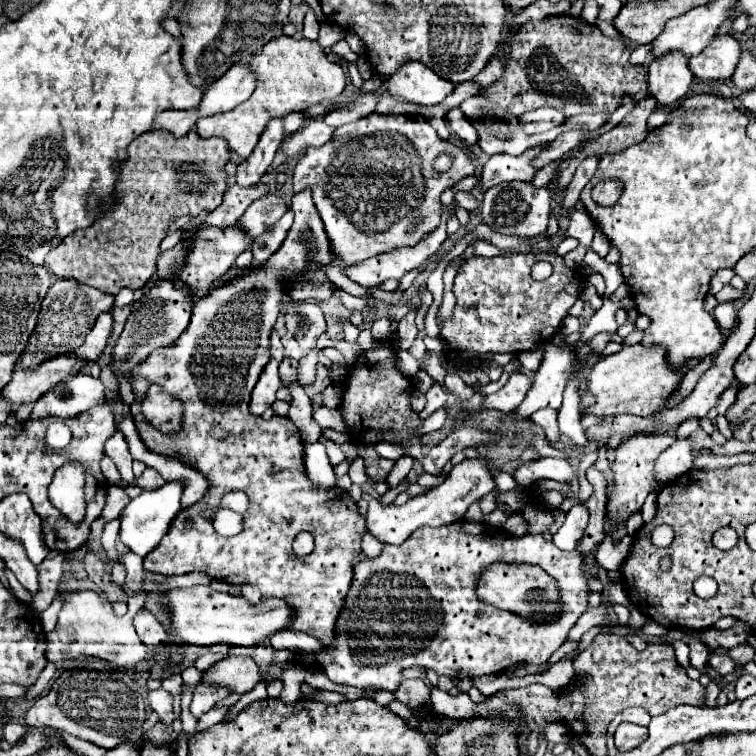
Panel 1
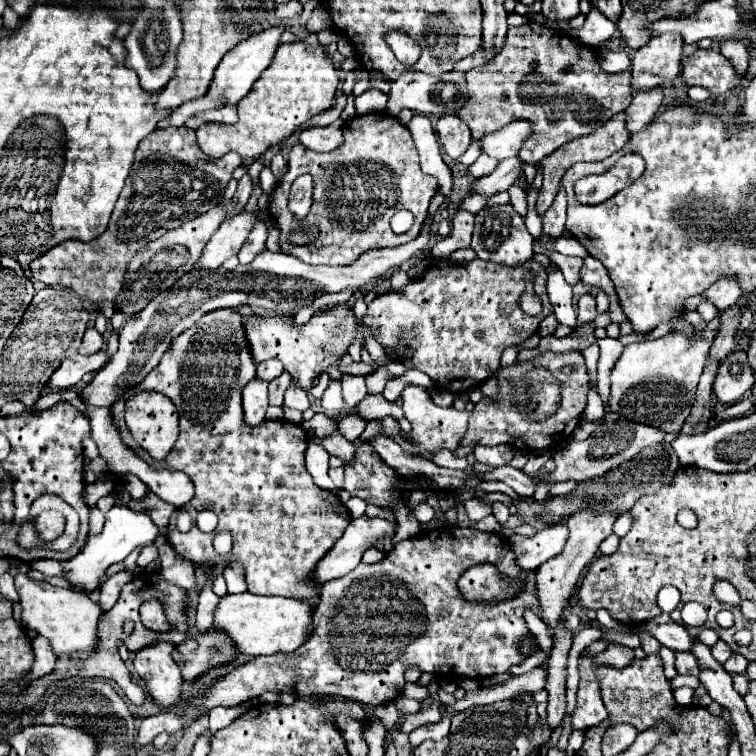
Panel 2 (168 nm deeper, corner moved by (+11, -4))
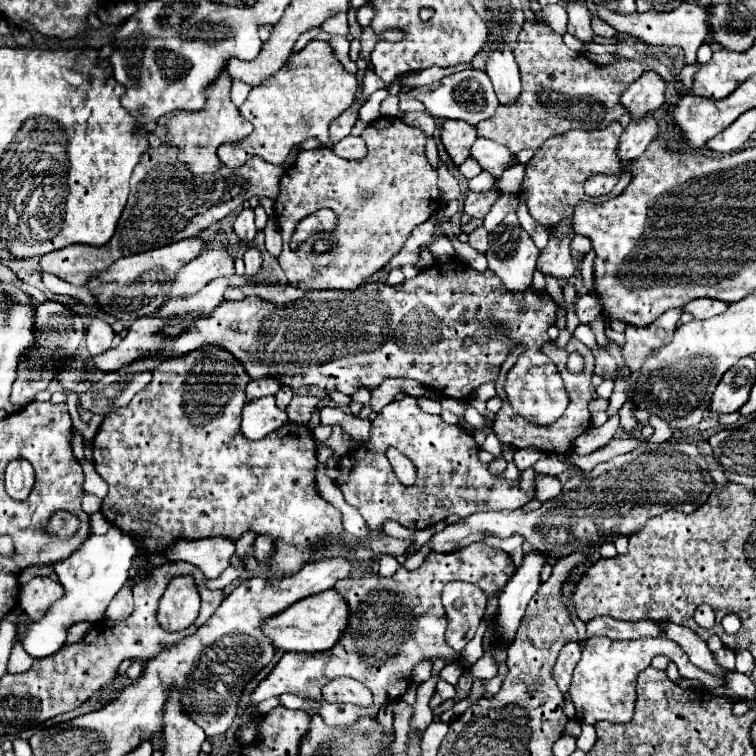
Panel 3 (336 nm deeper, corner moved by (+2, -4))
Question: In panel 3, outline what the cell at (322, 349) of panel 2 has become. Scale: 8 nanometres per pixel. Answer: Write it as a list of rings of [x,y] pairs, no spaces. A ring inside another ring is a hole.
[[[442,262],[440,266],[428,266],[424,268],[430,282],[424,282],[414,292],[402,292],[386,282],[368,282],[362,284],[356,290],[308,290],[302,298],[290,304],[276,306],[268,300],[262,300],[260,296],[246,296],[240,302],[222,302],[212,314],[184,314],[178,318],[172,318],[172,322],[188,322],[188,328],[178,334],[178,338],[170,338],[164,332],[166,320],[160,318],[138,318],[132,322],[126,338],[120,342],[118,348],[108,350],[106,354],[94,356],[94,364],[102,372],[116,372],[122,366],[128,366],[130,362],[138,358],[180,358],[182,354],[190,354],[206,344],[216,344],[222,350],[234,354],[250,376],[250,380],[274,376],[280,384],[286,384],[294,392],[292,406],[288,408],[288,418],[298,424],[307,424],[310,421],[312,411],[316,408],[318,400],[322,398],[322,392],[330,394],[334,390],[352,396],[360,388],[374,390],[382,384],[386,378],[394,376],[406,376],[412,380],[418,380],[424,388],[438,390],[442,396],[456,398],[456,400],[468,400],[470,394],[486,384],[494,382],[498,378],[500,366],[506,360],[510,342],[504,338],[492,336],[492,326],[486,324],[492,318],[494,320],[508,320],[508,326],[512,330],[512,336],[516,336],[518,342],[526,346],[542,346],[548,338],[548,328],[556,320],[556,302],[546,294],[538,296],[532,290],[510,294],[500,294],[500,280],[494,276],[494,272],[476,272],[472,268],[460,266],[462,272],[456,270],[458,266],[454,262]]]

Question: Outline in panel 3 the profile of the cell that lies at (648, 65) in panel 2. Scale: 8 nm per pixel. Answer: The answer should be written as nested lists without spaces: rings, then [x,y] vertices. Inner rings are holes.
[[[656,72],[642,74],[622,92],[622,106],[626,106],[630,120],[642,120],[646,114],[664,104],[666,82]]]

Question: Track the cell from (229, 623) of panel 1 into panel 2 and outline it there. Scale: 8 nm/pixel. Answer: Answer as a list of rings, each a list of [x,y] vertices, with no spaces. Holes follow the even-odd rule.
[[[227,594],[219,600],[213,618],[215,628],[225,632],[241,654],[261,656],[275,652],[293,652],[305,642],[311,630],[313,608],[309,602],[297,602],[283,596],[255,596],[255,594]]]

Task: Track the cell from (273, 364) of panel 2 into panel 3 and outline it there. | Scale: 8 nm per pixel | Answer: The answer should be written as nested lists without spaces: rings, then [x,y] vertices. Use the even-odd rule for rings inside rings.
[[[276,378],[252,380],[252,382],[246,386],[246,398],[248,398],[248,402],[252,402],[252,400],[264,398],[264,396],[272,396],[272,394],[278,392],[278,388],[280,388],[280,384],[278,384]]]

